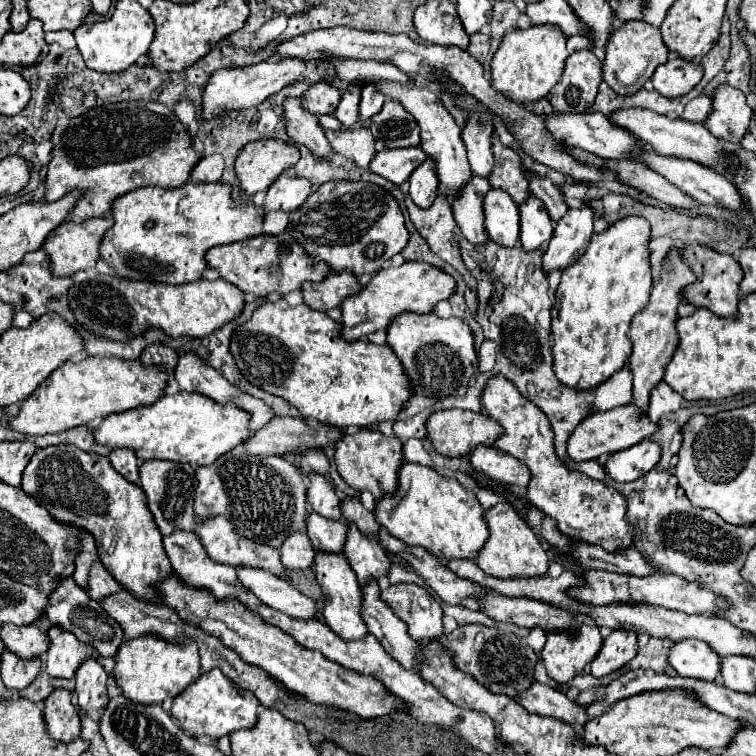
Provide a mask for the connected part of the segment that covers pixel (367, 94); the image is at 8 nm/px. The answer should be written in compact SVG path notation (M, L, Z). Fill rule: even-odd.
M366 84L362 90L362 102L360 102L360 116L362 118L372 118L374 114L380 112L386 96L378 92L376 84Z

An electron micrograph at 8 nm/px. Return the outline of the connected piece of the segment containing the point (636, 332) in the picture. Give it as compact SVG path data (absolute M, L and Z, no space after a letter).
M670 252L664 258L662 278L652 288L648 306L640 314L636 314L632 324L630 324L628 336L632 340L632 354L630 354L630 360L628 360L628 370L632 372L632 382L634 382L632 404L638 406L642 414L648 412L650 392L662 382L664 368L670 362L670 358L676 350L676 344L678 344L678 334L676 334L674 322L676 322L676 308L678 308L678 300L680 300L680 290L694 280L696 280L694 272L680 260L678 252Z

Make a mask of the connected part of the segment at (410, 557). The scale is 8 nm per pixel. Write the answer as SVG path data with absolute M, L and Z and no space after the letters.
M380 528L380 538L384 540L382 544L390 552L394 552L394 554L402 556L404 560L408 560L410 566L416 570L416 574L420 574L428 582L428 586L434 588L434 592L444 602L448 602L452 606L462 606L464 600L468 600L468 598L478 600L480 596L490 594L488 588L478 588L474 582L462 580L460 576L454 576L450 572L450 568L446 568L446 564L442 564L438 558L434 558L424 548L406 546L398 538L390 536L384 528Z

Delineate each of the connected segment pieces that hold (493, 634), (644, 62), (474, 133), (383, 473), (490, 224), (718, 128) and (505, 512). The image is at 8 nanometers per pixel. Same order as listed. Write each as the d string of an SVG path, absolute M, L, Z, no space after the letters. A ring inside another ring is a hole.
M466 624L450 634L440 636L438 642L442 642L442 648L452 652L452 660L458 670L470 674L490 692L516 698L518 692L526 692L526 688L530 688L530 684L534 682L534 666L538 662L538 656L524 638L512 632L486 628L480 624Z
M642 20L624 22L616 32L612 32L604 50L606 50L606 60L602 66L604 82L608 82L608 86L622 96L638 92L644 86L644 82L654 74L654 70L668 60L668 48L662 40L660 30Z
M468 116L466 126L462 130L462 140L468 150L468 160L470 160L472 172L482 178L488 178L494 168L494 154L492 154L492 144L490 144L492 130L490 128L492 126L482 124L478 120L478 116Z
M362 428L346 434L336 444L336 466L346 484L356 490L370 488L374 498L396 490L396 470L402 464L402 442L396 436L386 436L374 428Z
M492 188L484 196L484 214L486 214L486 232L490 240L500 246L514 248L520 244L520 220L518 220L518 204L510 200L504 190Z
M720 84L712 98L712 112L706 118L706 128L720 140L740 144L744 132L750 126L752 108L746 104L744 92L730 84Z
M500 502L484 512L490 538L484 548L478 552L476 564L490 576L496 578L530 578L530 576L544 576L550 566L550 558L542 548L536 534L524 524L522 516L510 502Z

